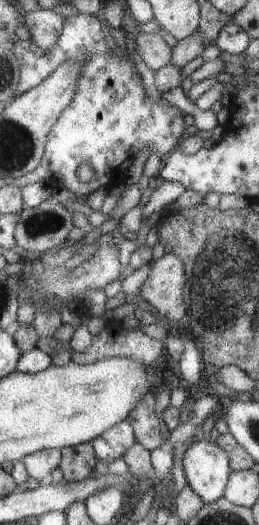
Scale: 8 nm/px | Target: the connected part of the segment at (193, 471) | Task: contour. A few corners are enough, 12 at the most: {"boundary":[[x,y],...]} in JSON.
{"boundary":[[207,438],[182,455],[186,484],[203,503],[223,495],[227,452]]}

